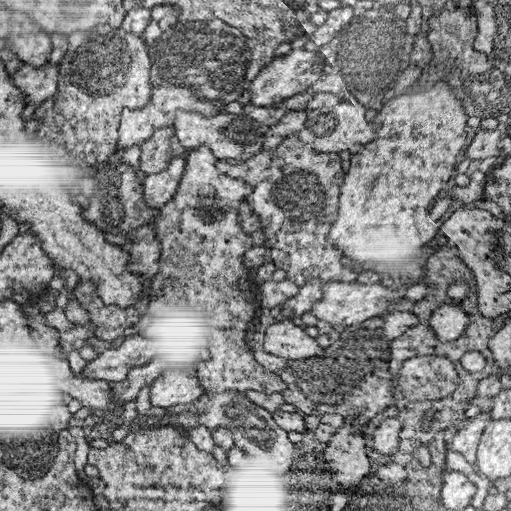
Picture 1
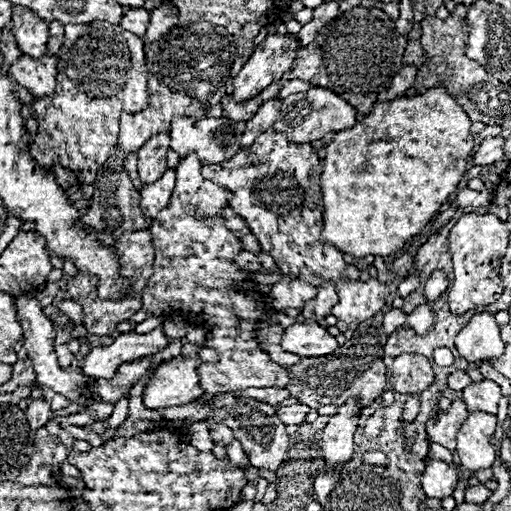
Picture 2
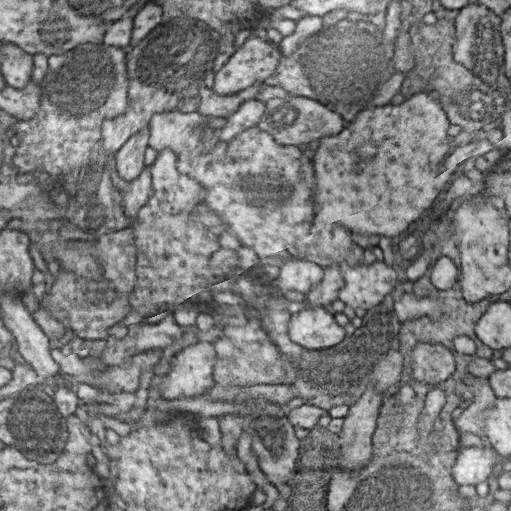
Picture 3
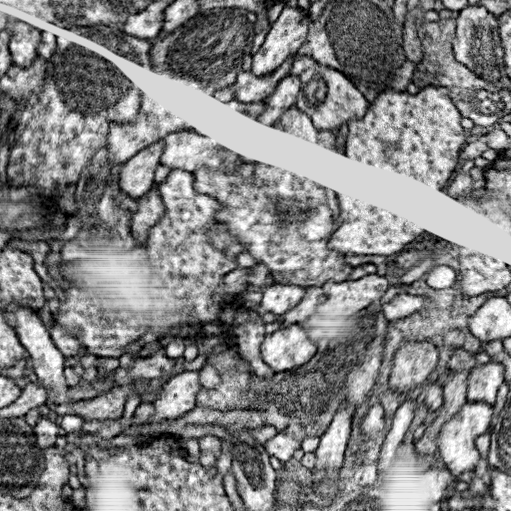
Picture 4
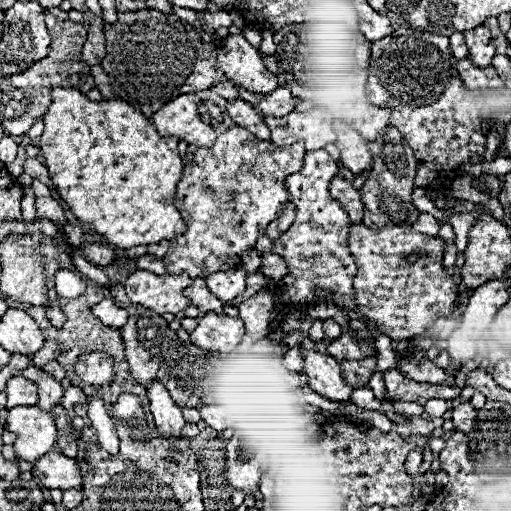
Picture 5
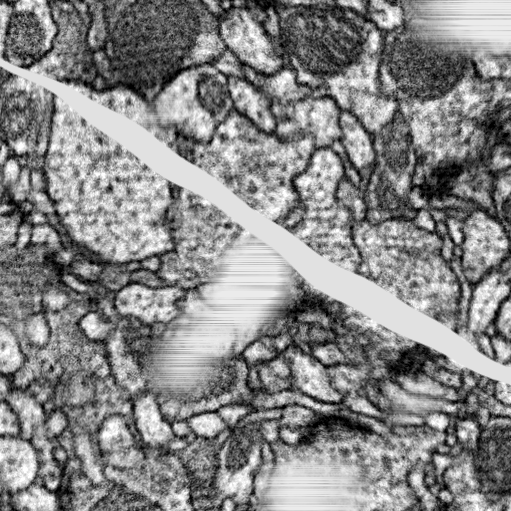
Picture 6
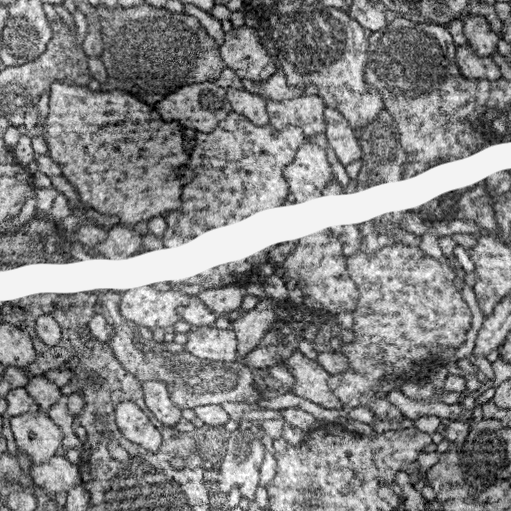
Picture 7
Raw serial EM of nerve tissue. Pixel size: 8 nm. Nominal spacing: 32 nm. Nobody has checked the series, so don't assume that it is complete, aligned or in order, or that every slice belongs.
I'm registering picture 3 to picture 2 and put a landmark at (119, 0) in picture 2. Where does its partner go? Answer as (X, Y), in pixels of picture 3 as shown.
(102, 18)

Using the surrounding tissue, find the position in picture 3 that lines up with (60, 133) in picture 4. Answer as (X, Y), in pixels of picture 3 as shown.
(60, 135)

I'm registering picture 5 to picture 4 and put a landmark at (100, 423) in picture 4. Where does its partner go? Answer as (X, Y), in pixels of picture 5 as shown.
(408, 407)

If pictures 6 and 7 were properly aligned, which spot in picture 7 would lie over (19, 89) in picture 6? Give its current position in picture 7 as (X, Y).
(15, 78)

